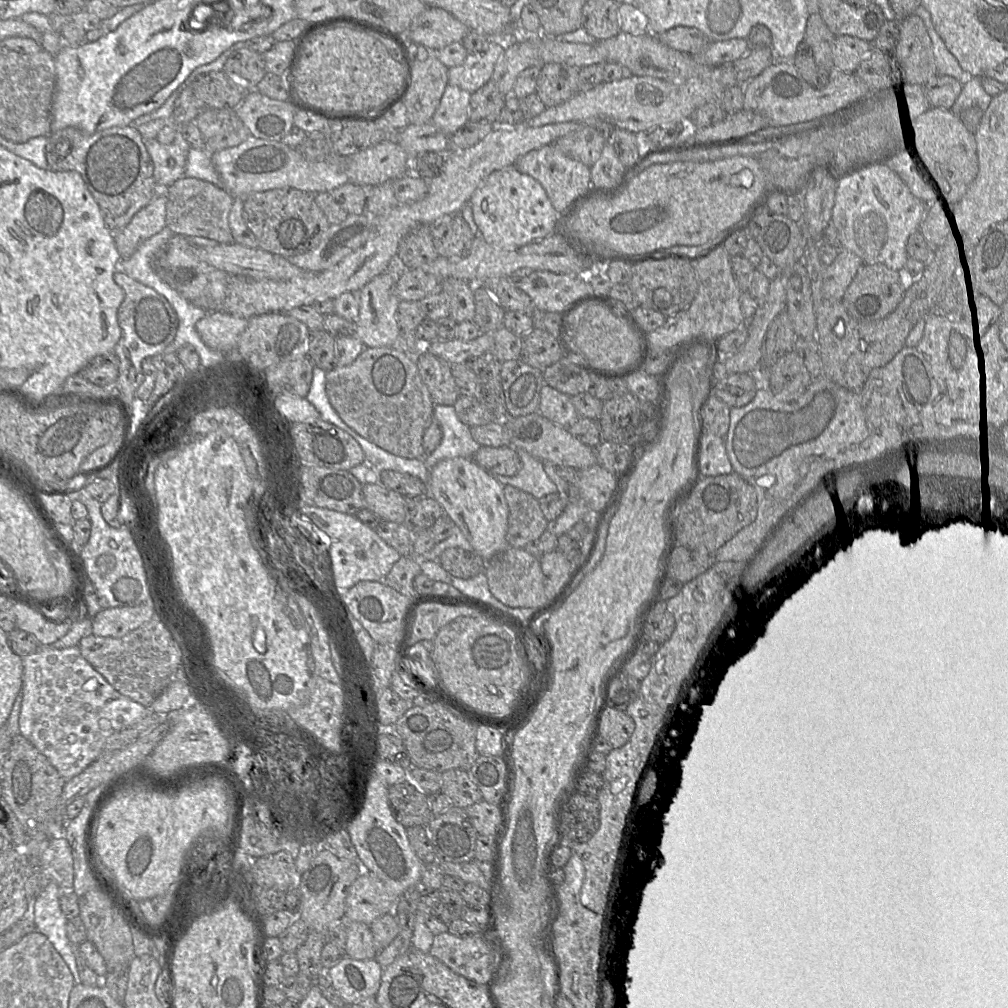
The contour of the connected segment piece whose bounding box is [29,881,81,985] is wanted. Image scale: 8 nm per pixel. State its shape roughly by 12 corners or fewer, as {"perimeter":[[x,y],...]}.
{"perimeter":[[50,881],[29,916],[61,955],[78,985],[81,979],[59,885]]}

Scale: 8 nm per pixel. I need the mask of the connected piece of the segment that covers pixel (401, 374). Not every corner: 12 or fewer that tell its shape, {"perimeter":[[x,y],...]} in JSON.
{"perimeter":[[364,348],[326,372],[340,418],[424,458],[435,405],[414,354]]}

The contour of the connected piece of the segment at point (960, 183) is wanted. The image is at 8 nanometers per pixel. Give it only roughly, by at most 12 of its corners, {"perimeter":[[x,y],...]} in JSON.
{"perimeter":[[928,108],[910,129],[938,198],[957,204],[979,169],[958,114]]}

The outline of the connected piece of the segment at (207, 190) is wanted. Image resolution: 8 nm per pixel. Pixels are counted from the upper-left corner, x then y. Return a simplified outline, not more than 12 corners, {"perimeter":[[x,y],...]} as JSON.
{"perimeter":[[183,177],[159,193],[176,235],[234,243],[235,198]]}

